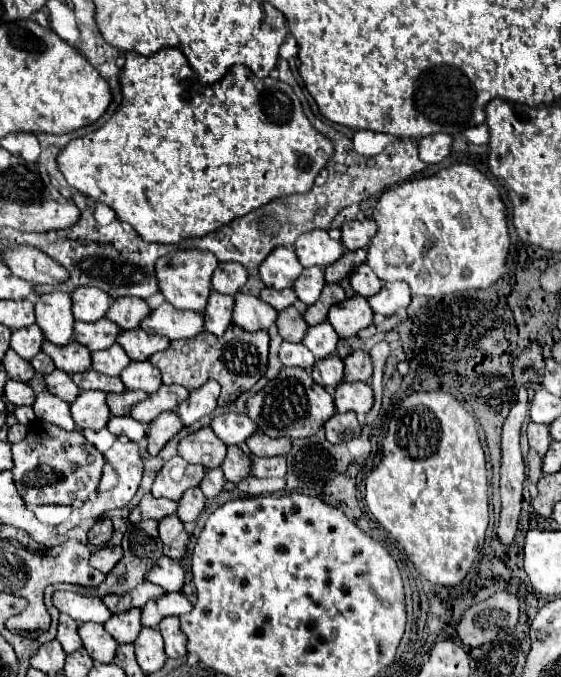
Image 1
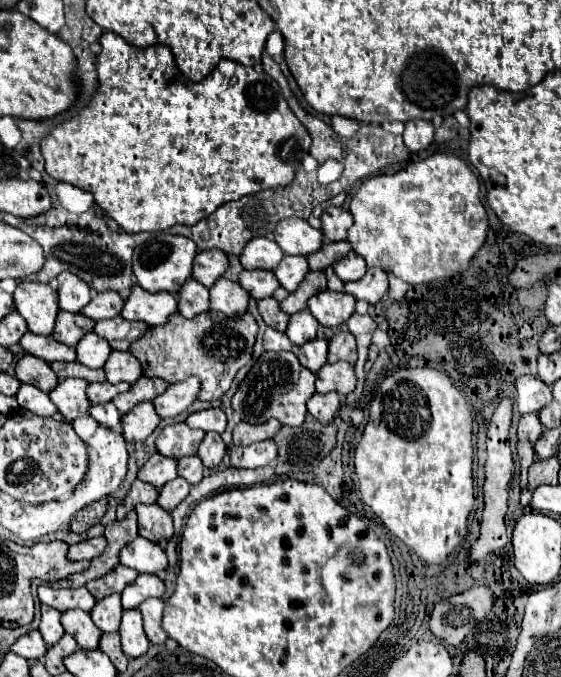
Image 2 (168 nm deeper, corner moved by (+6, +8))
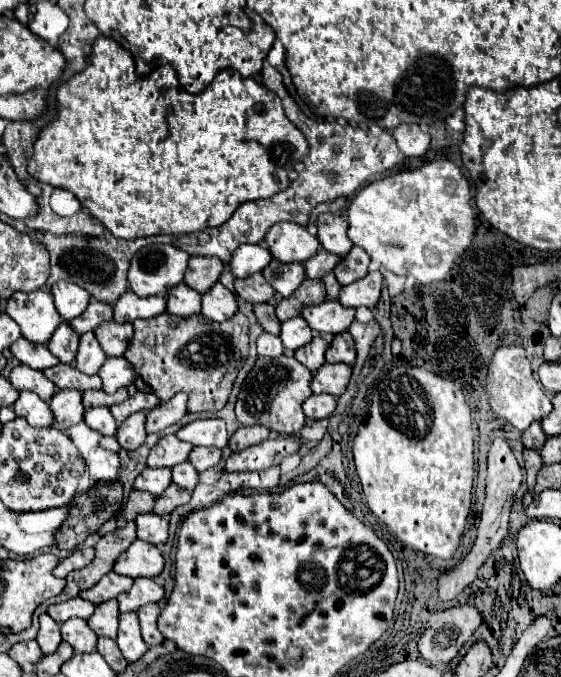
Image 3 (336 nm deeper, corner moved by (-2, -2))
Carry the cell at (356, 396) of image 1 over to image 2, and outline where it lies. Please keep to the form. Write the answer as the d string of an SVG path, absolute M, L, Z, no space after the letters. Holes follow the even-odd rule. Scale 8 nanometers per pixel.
M336 362L336 364L326 364L318 374L316 374L316 392L318 394L328 394L328 392L338 392L340 396L348 396L356 388L356 374L354 368L348 362Z

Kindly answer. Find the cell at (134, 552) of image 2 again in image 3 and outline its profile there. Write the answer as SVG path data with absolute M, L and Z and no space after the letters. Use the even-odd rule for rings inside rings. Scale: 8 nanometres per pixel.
M134 540L130 548L116 558L116 564L112 570L116 574L124 574L130 578L136 578L136 576L154 578L162 572L162 568L164 568L164 558L160 550L148 542Z

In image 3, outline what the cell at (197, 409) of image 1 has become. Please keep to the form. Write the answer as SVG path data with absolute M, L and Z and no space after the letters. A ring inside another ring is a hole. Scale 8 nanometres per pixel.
M176 394L168 402L162 402L154 410L150 410L146 414L146 432L162 432L164 428L178 422L186 414L186 400L186 394Z

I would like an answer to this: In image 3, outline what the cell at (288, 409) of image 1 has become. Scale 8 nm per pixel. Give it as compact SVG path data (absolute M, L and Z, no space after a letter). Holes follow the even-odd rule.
M284 354L278 358L260 356L240 388L236 400L236 418L244 426L260 424L272 432L298 434L306 422L300 406L304 398L312 394L310 380L312 372L306 366L302 366L294 356L284 356Z

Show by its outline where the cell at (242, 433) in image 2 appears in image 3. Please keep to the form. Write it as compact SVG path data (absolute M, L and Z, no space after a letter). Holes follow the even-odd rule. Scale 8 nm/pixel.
M240 426L228 440L228 446L232 452L238 452L238 450L244 450L248 446L254 446L258 444L260 440L264 438L270 438L270 430L266 430L264 426Z

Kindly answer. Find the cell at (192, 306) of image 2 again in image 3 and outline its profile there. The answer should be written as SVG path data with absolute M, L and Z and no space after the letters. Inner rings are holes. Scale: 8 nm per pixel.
M180 282L180 286L172 286L166 294L166 312L176 316L192 316L200 314L200 294Z

